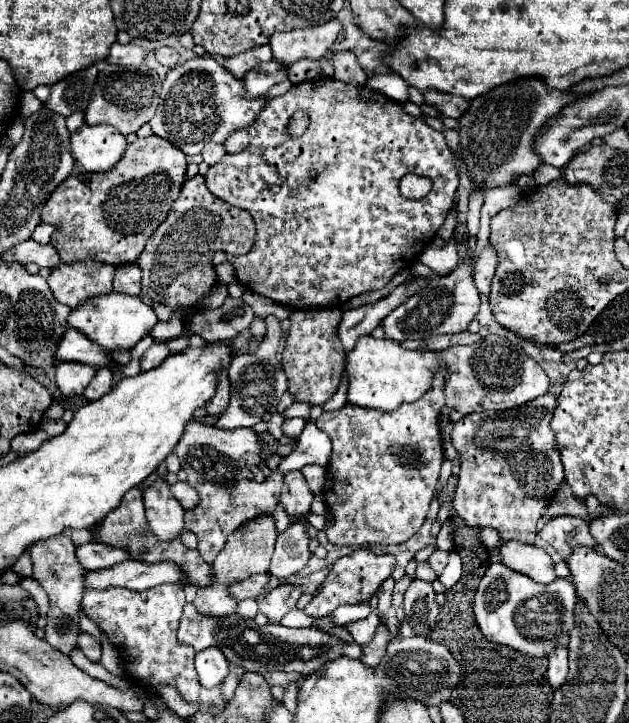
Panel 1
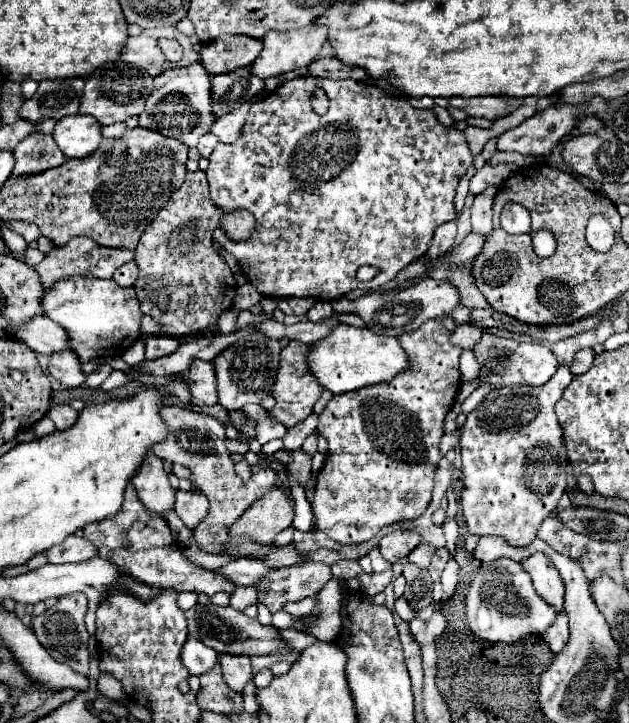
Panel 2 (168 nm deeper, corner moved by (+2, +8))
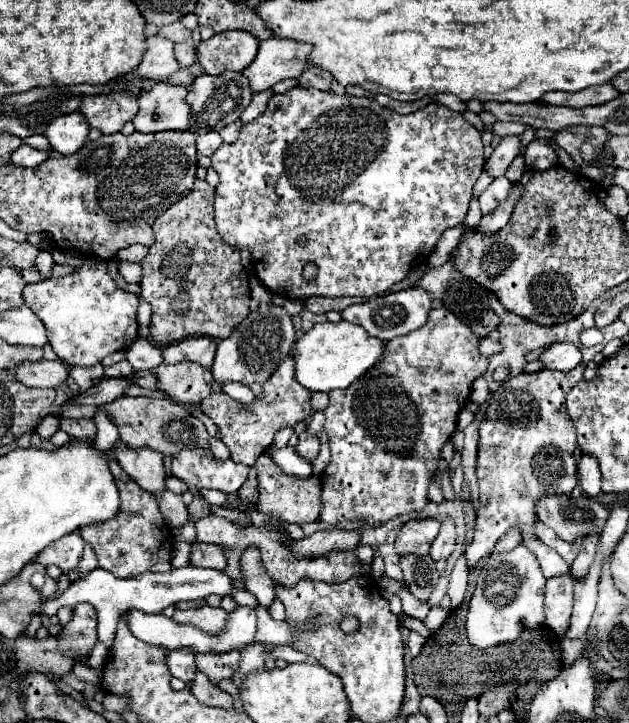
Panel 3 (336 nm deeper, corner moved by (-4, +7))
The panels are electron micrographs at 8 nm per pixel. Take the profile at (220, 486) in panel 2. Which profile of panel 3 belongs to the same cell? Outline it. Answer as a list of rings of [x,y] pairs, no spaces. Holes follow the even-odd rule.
[[[118,396],[108,404],[100,406],[106,416],[118,426],[120,432],[120,440],[124,444],[128,444],[130,448],[152,448],[158,450],[162,454],[174,454],[176,450],[182,450],[184,446],[190,448],[196,446],[208,446],[208,432],[204,428],[204,424],[200,420],[196,420],[186,408],[170,402],[170,400],[162,400],[162,398],[130,398],[130,396]]]

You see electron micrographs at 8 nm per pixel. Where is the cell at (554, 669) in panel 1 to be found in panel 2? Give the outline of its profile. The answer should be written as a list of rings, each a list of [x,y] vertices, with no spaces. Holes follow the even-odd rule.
[[[564,611],[548,627],[548,631],[544,633],[544,641],[548,643],[548,647],[552,649],[552,653],[558,653],[560,649],[564,649],[564,645],[568,643],[568,617],[566,617]]]

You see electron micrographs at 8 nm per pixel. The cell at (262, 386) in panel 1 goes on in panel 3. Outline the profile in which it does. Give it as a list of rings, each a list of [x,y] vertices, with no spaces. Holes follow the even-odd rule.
[[[274,294],[272,302],[262,302],[254,312],[242,320],[242,324],[224,340],[218,342],[216,350],[216,360],[212,366],[212,376],[216,382],[226,384],[226,382],[242,382],[242,384],[252,384],[252,382],[266,382],[272,372],[278,368],[278,364],[292,352],[296,332],[292,324],[292,316],[286,314],[282,308],[285,298]]]

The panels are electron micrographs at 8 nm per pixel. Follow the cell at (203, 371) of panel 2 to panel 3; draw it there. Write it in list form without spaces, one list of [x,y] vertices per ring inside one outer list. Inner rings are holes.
[[[194,362],[160,364],[152,374],[156,376],[158,390],[178,404],[200,404],[212,392],[212,372]]]

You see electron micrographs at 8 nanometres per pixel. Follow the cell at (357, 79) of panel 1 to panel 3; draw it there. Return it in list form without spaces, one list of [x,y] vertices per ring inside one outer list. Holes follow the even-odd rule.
[[[310,66],[306,68],[300,76],[298,76],[298,86],[302,88],[320,88],[320,90],[330,90],[330,84],[332,84],[332,74],[322,70],[322,68],[316,68],[316,66]]]

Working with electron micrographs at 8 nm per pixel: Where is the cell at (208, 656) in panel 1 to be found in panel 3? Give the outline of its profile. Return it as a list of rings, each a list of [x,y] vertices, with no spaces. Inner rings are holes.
[[[178,650],[178,652],[168,652],[166,654],[166,666],[174,678],[180,678],[182,682],[190,682],[196,674],[196,662],[194,662],[194,652],[190,650]]]

